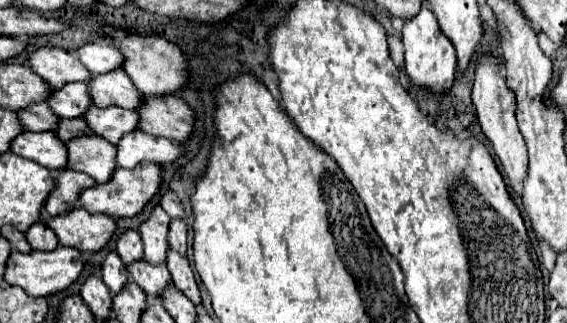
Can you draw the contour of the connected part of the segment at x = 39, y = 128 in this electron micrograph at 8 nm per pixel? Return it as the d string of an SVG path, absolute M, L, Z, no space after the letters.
M35 104L33 108L25 108L25 112L17 112L25 130L31 132L55 132L59 126L59 116L51 110L49 104Z

